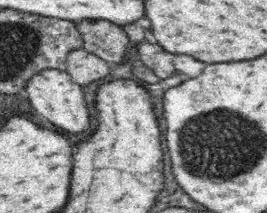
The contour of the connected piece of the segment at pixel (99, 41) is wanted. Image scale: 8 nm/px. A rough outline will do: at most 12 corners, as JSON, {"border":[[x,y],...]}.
{"border":[[78,21],[83,48],[110,64],[126,58],[122,27]]}

